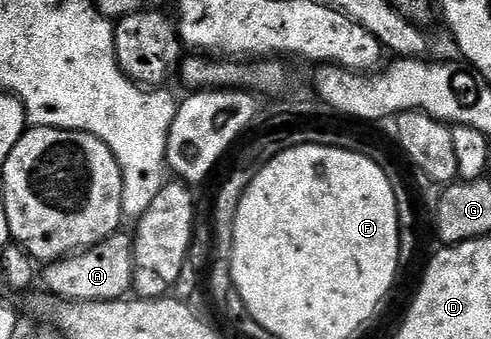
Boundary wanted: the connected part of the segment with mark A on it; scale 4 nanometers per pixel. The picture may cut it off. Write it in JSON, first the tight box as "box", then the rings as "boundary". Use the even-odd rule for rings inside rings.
{"box":[39,232,133,302],"boundary":[[[125,232],[115,233],[88,250],[48,263],[39,278],[42,283],[45,281],[48,293],[72,302],[110,302],[124,298],[133,284],[133,238]]]}

